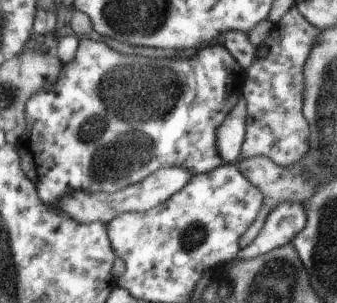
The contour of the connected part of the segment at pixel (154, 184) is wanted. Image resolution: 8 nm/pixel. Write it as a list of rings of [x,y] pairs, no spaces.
[[[168,167],[158,169],[151,176],[147,176],[137,184],[131,184],[125,189],[108,194],[107,192],[85,192],[83,190],[72,191],[72,194],[64,197],[57,205],[65,213],[69,213],[80,223],[102,223],[107,227],[112,219],[125,212],[144,212],[161,205],[177,191],[182,190],[185,184],[191,182],[193,173],[184,167]]]

